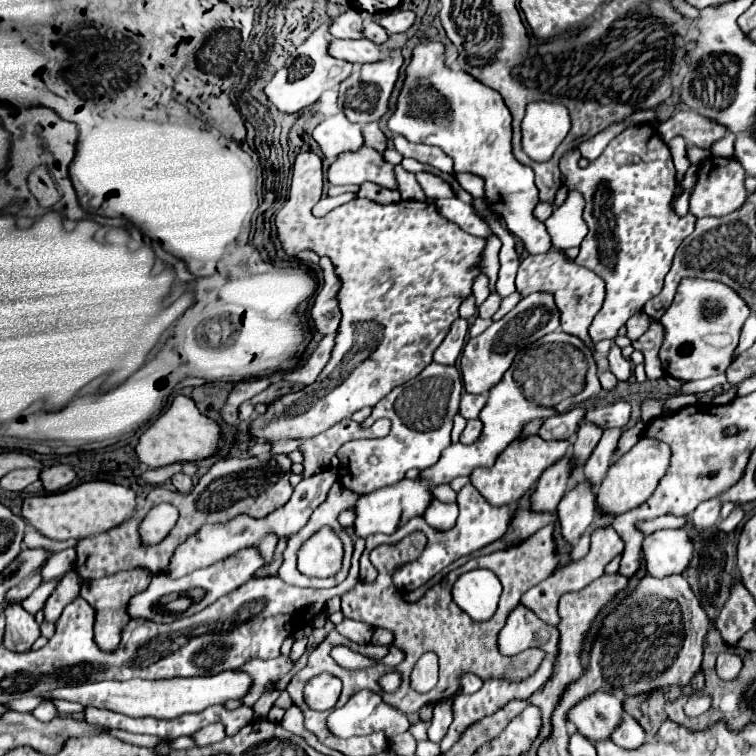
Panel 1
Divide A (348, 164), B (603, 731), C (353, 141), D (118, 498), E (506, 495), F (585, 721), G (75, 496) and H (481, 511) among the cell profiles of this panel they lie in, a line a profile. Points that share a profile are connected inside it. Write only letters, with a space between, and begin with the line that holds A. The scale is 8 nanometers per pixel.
A
B F
C
D G
E
H

